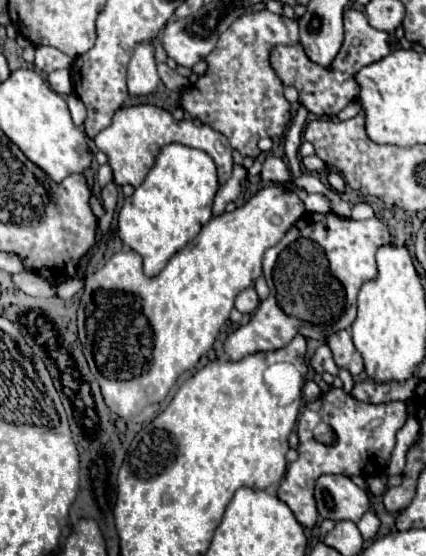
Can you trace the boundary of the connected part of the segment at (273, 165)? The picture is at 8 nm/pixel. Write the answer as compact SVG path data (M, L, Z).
M268 156L264 160L264 168L262 168L262 180L270 180L270 182L276 182L276 184L286 184L290 182L292 178L292 172L288 170L288 166L276 158L276 156Z

